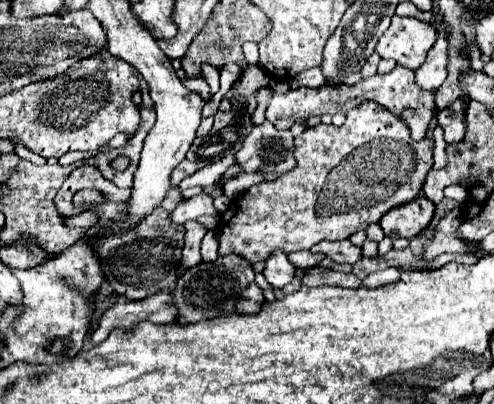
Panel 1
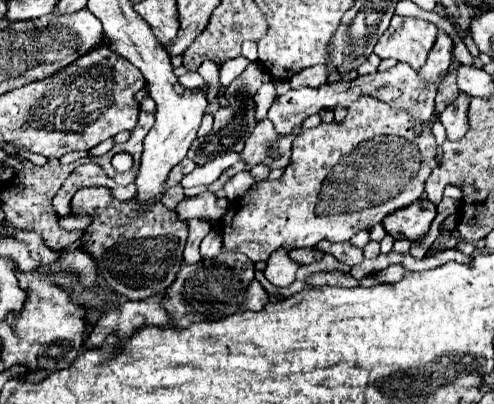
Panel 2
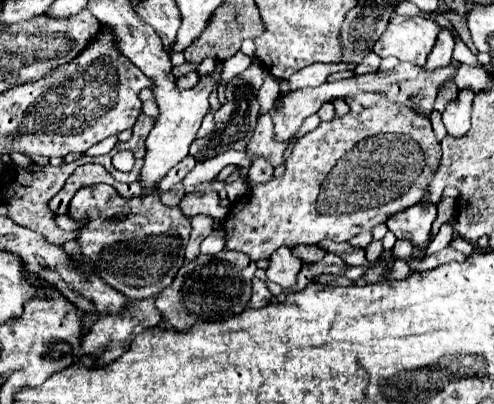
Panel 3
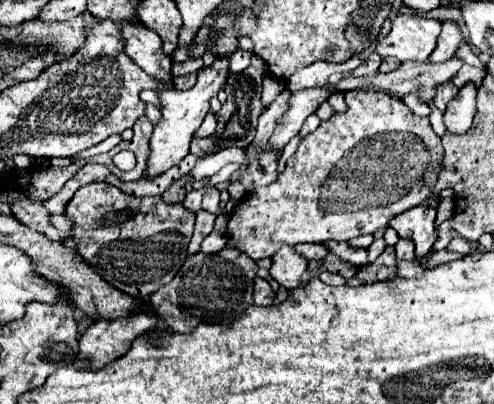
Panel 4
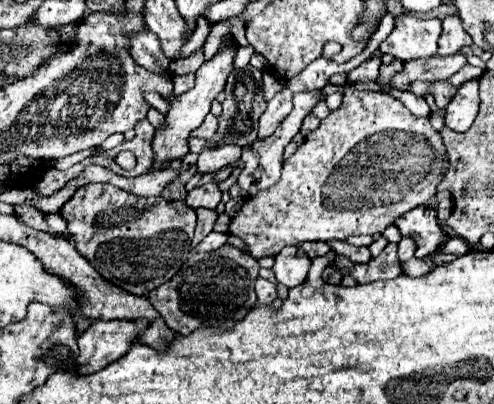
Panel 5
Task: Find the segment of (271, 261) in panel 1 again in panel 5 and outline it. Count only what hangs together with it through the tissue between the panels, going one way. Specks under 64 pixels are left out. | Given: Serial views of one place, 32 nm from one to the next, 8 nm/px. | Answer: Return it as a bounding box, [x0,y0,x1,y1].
[272,246,312,288]

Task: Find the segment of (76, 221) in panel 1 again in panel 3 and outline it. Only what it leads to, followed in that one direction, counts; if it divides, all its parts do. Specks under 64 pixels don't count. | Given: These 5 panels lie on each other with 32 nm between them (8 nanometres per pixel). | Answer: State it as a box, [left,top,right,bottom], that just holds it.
[54,214,82,231]

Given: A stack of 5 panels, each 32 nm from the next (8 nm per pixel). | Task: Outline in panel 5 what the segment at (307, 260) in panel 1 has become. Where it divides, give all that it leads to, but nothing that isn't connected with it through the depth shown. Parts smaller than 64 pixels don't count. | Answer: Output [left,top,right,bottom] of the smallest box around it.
[300,242,330,256]

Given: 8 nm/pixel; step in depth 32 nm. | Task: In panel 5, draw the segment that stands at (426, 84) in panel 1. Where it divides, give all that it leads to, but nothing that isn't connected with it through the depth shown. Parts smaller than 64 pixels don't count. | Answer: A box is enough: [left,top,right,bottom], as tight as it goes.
[436,14,472,56]

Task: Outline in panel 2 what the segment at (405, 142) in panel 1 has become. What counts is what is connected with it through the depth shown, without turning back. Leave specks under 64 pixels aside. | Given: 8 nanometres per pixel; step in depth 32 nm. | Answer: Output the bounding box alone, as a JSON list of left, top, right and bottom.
[220,96,438,262]

